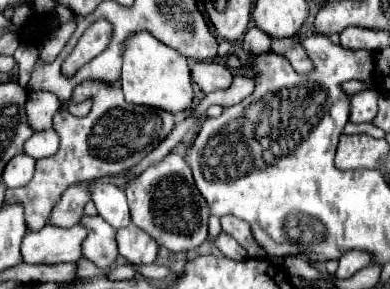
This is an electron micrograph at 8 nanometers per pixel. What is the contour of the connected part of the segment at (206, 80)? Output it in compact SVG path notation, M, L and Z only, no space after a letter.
M211 61L193 63L191 77L205 93L211 93L217 89L229 89L233 83L233 73L225 65L211 63Z

